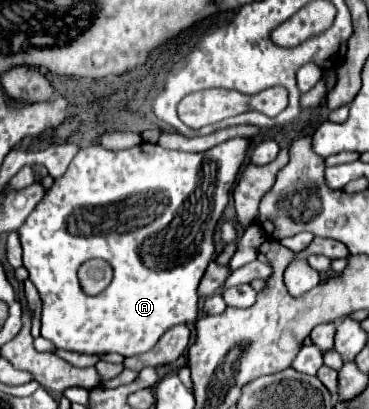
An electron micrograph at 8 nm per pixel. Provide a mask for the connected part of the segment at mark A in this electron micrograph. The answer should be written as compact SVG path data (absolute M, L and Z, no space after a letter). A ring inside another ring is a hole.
M230 139L230 141L224 141L216 147L212 147L206 153L182 153L182 151L164 149L160 145L142 143L138 147L124 149L124 153L90 153L90 157L74 157L64 179L54 181L54 185L48 189L40 205L28 215L24 225L20 229L16 229L20 243L22 243L22 251L24 251L24 267L28 269L30 281L36 285L36 289L42 297L42 303L44 303L44 307L42 307L42 337L52 341L60 349L70 349L70 351L78 351L78 353L92 353L92 355L120 353L124 357L132 357L132 355L140 355L140 353L146 353L148 349L152 349L156 345L156 341L160 339L160 335L166 329L170 329L172 325L194 321L198 315L198 299L200 299L198 285L200 285L200 279L210 263L212 253L214 253L214 243L212 243L214 229L216 229L216 223L222 217L224 207L228 203L230 189L236 181L240 165L246 157L248 143L250 143L248 139ZM88 259L104 259L114 269L112 283L102 293L98 293L94 297L86 295L78 283L78 269Z

